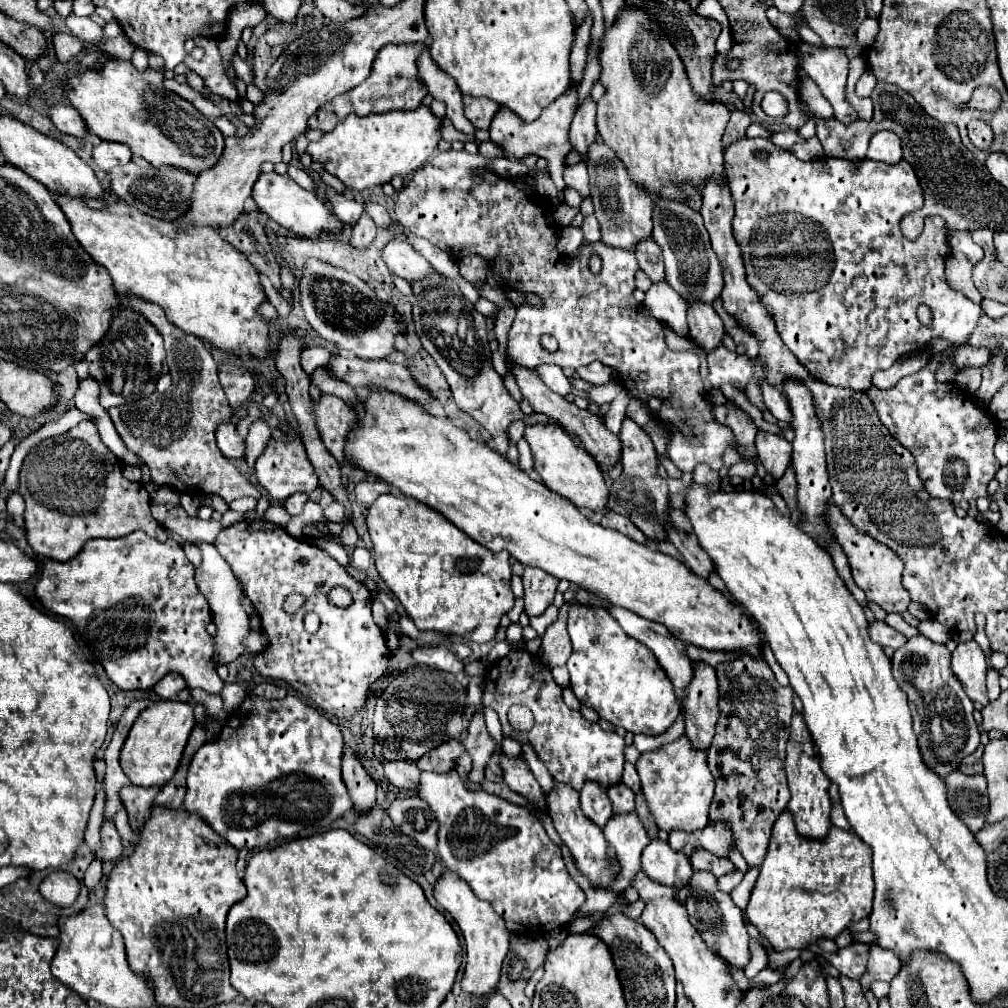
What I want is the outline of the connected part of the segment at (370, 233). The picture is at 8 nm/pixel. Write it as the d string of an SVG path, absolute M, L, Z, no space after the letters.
M363 214L361 220L359 220L359 224L351 230L349 244L351 244L353 248L357 248L357 250L365 250L365 248L369 248L369 244L375 240L375 236L377 236L377 226L375 226L375 222L371 220L369 214Z

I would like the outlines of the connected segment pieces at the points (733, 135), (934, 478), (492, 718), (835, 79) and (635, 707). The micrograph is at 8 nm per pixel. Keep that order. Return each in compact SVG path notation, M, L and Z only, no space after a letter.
M733 110L731 118L729 118L729 124L727 124L727 130L723 134L723 144L731 146L733 142L745 138L745 130L747 130L749 124L751 124L749 112L745 112L745 110Z
M935 364L909 378L901 378L889 390L869 388L867 396L875 404L881 422L905 448L911 450L919 466L919 478L931 496L945 498L953 504L987 496L987 484L995 476L999 462L993 446L999 438L997 422L989 410L979 408L975 396L965 394L961 386L935 382Z
M484 707L483 714L485 717L485 723L486 723L488 732L497 741L496 750L502 750L501 740L503 738L503 733L502 733L501 724L499 722L499 718L496 712L494 710L491 710L490 708Z
M797 42L797 54L801 70L805 70L805 74L821 88L823 96L831 102L835 118L843 124L857 120L855 110L845 100L845 82L849 66L845 50Z
M573 606L569 610L567 630L573 644L567 670L571 674L571 690L581 704L631 734L659 736L671 726L679 712L673 684L649 648L629 638L605 608Z

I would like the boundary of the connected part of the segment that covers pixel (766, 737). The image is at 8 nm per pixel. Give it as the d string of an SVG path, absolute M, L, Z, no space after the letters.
M741 654L741 658L723 662L717 668L719 680L719 722L713 744L707 750L709 770L715 778L715 796L709 808L711 820L727 820L735 834L737 850L743 854L749 866L761 866L767 854L767 844L771 836L773 822L785 810L789 802L789 788L785 778L785 746L789 740L789 726L793 718L791 694L793 688L783 688L777 684L773 670L761 656Z

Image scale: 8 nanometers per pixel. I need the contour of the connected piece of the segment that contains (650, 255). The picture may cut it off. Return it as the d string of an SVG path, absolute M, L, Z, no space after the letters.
M653 238L649 240L641 240L635 248L635 258L639 262L639 268L651 278L651 282L659 282L663 280L663 254L661 248L653 242Z

